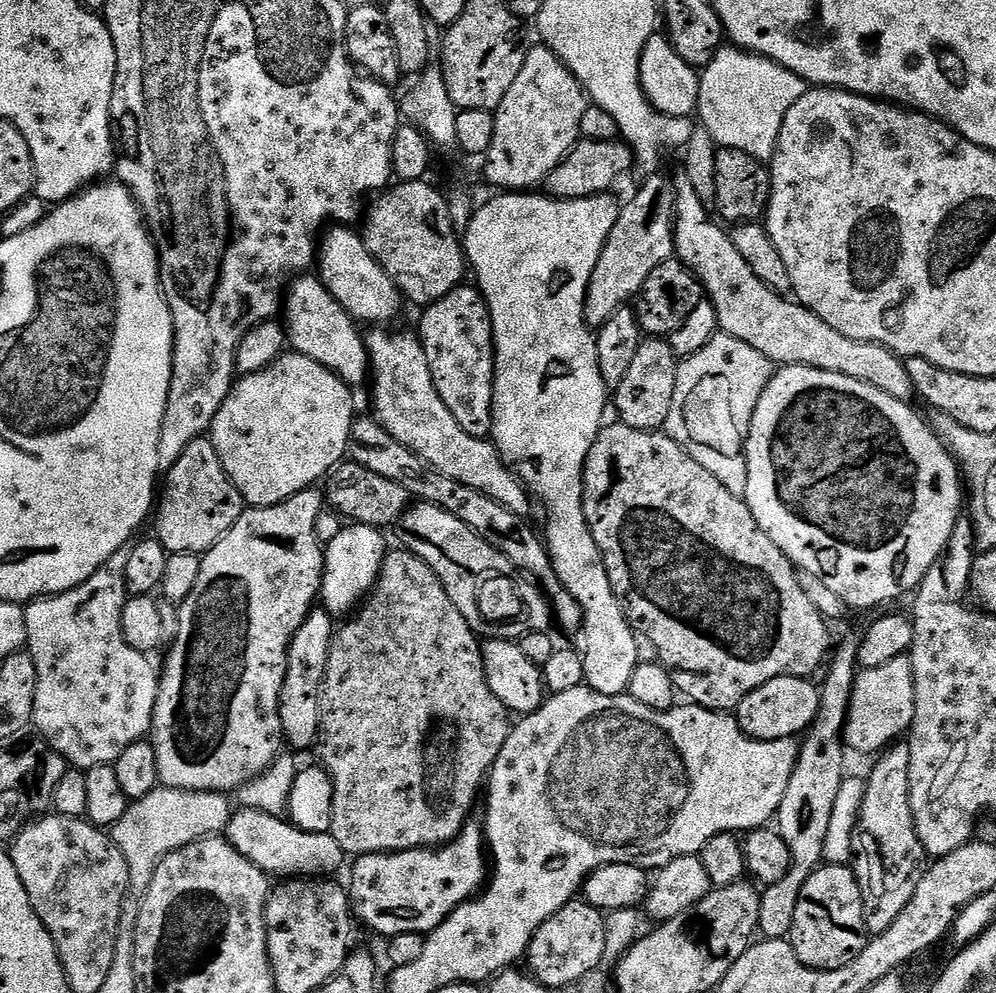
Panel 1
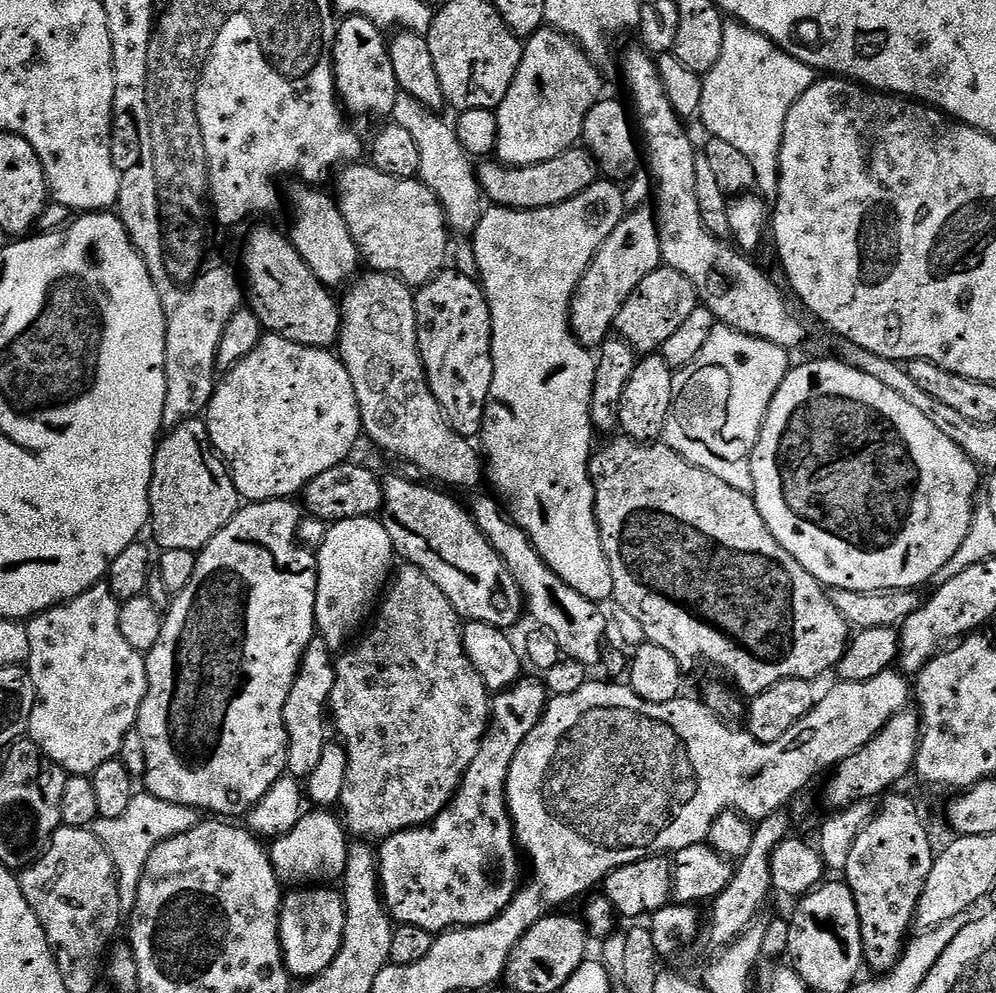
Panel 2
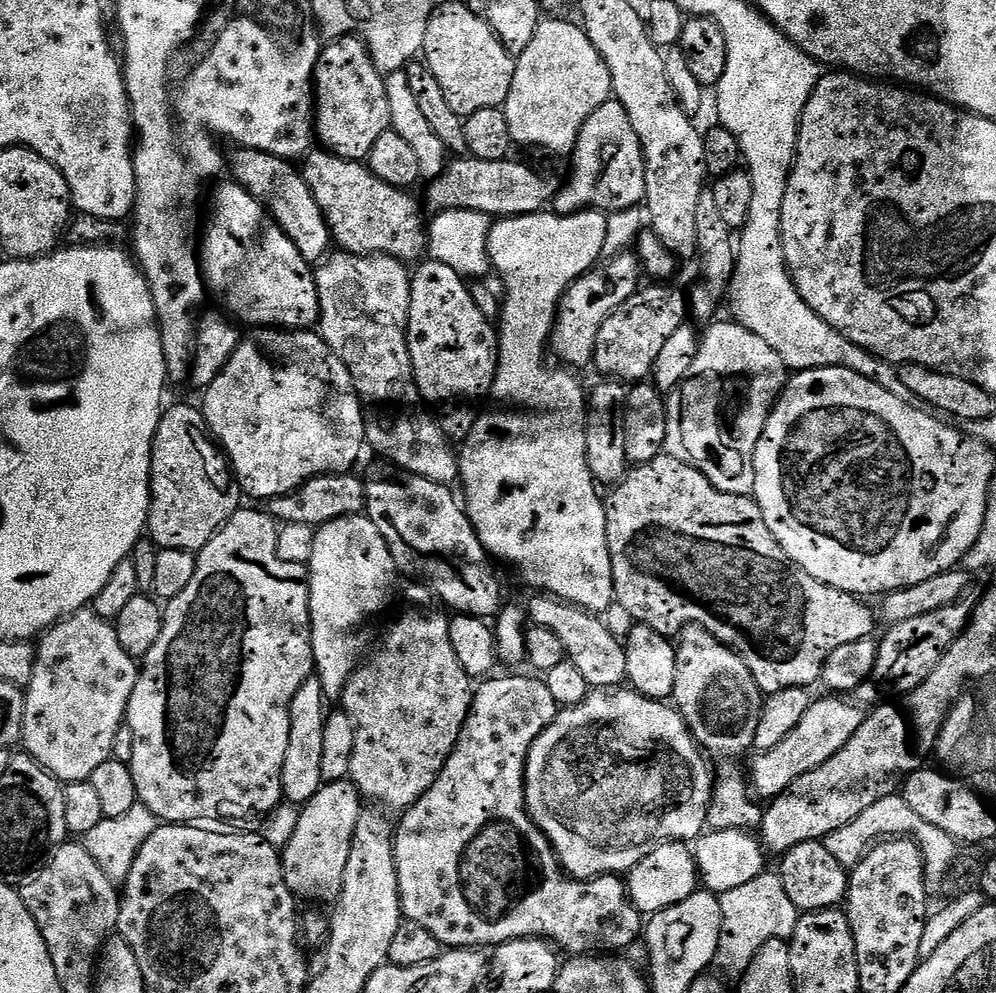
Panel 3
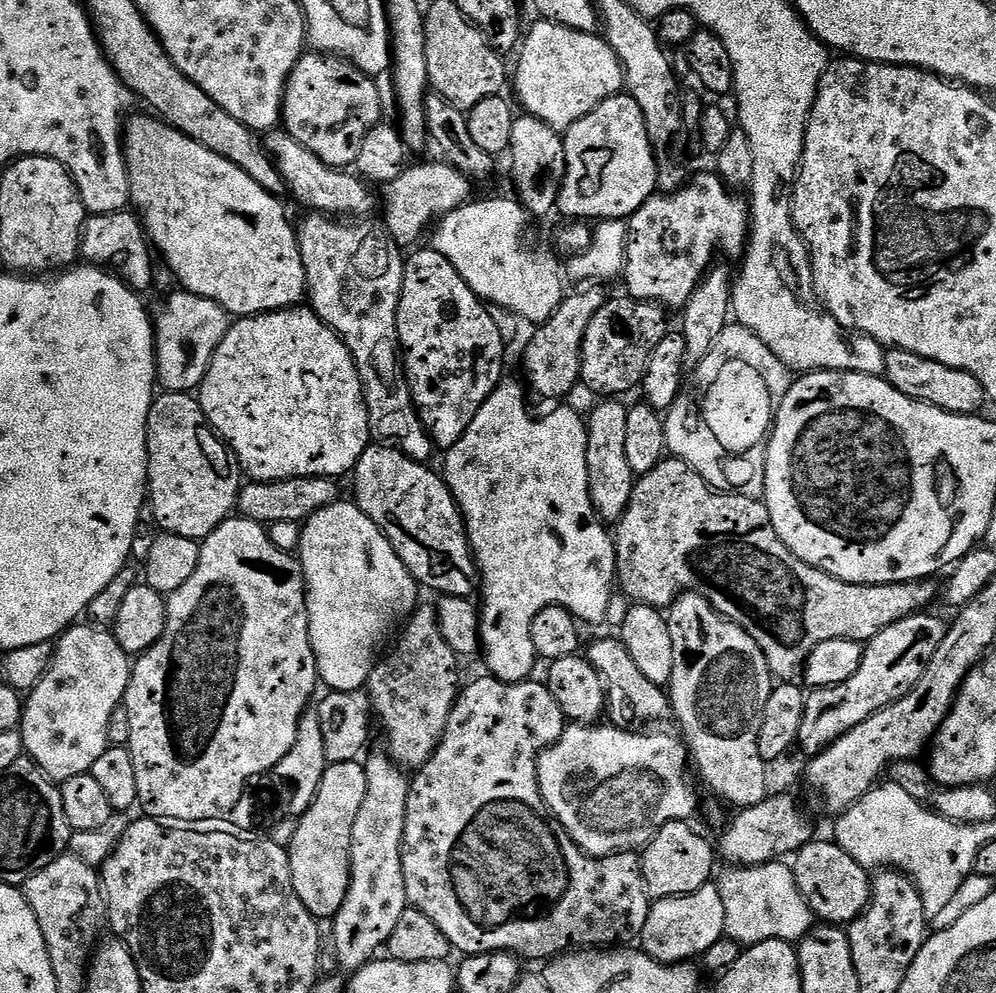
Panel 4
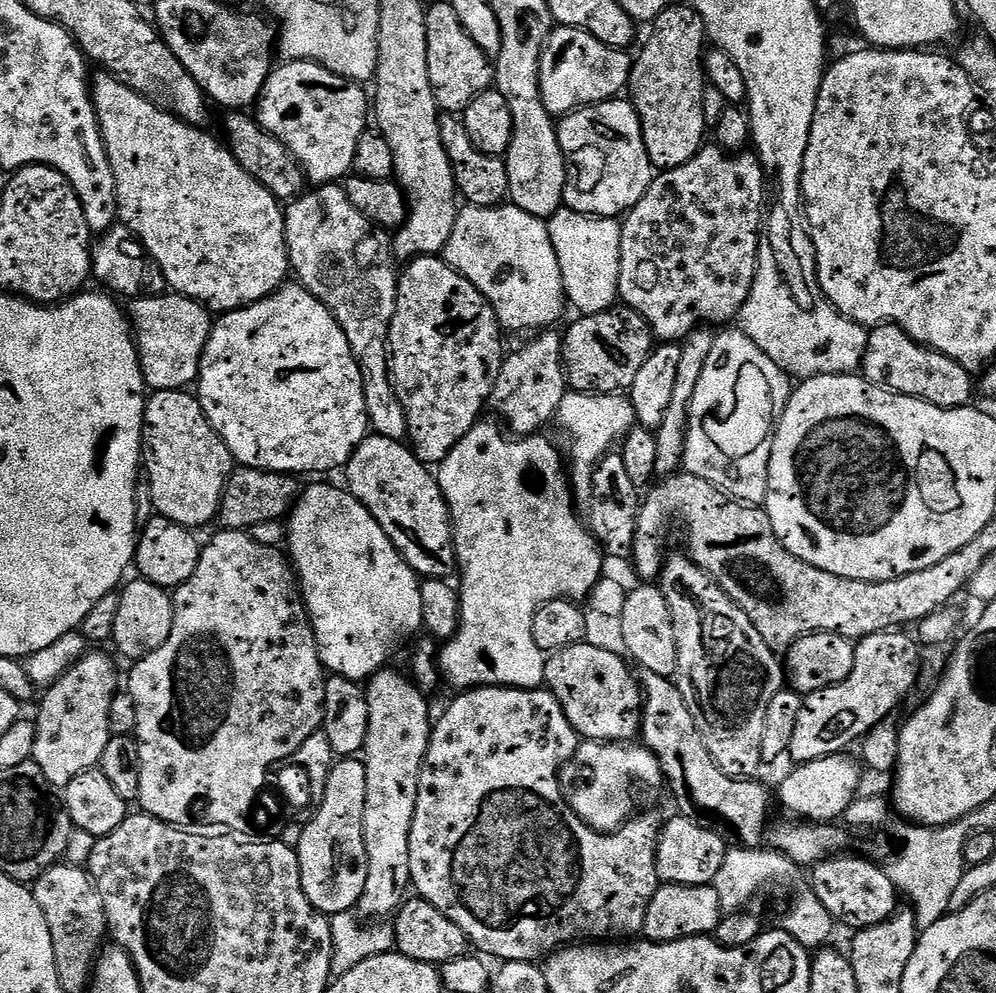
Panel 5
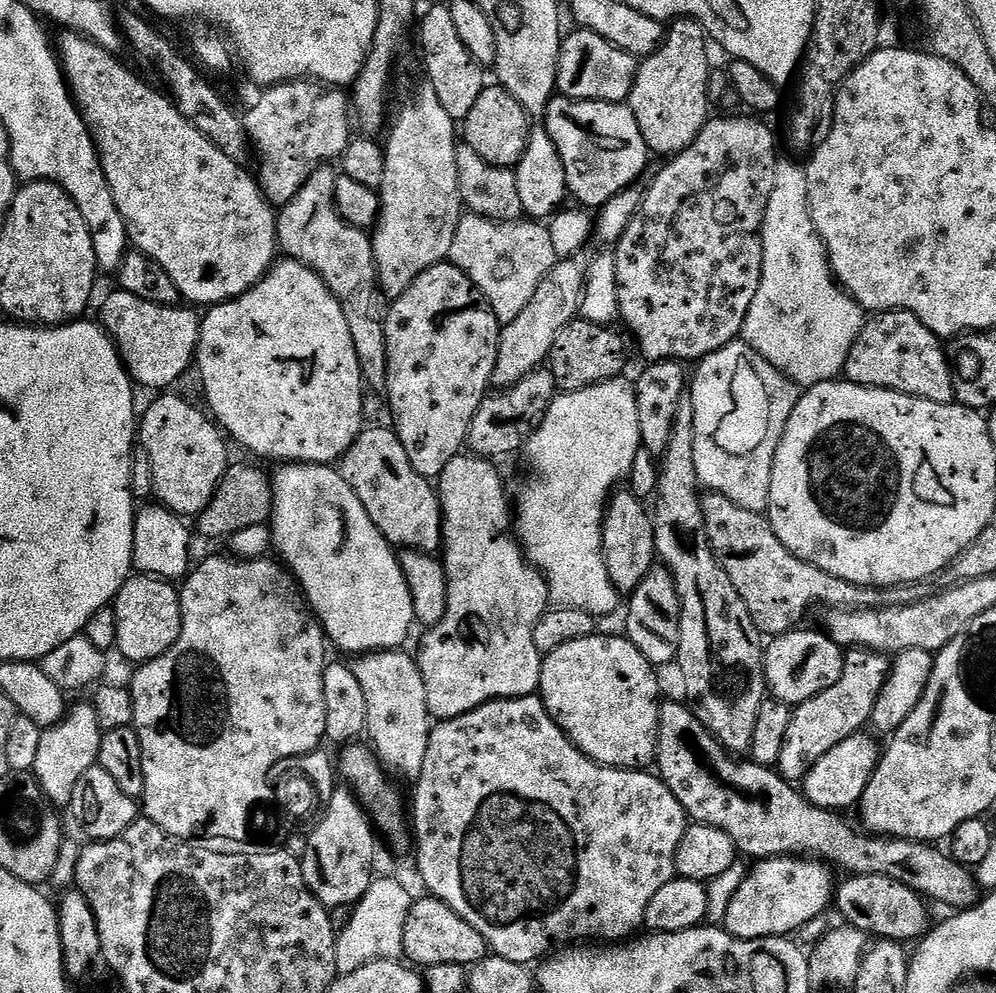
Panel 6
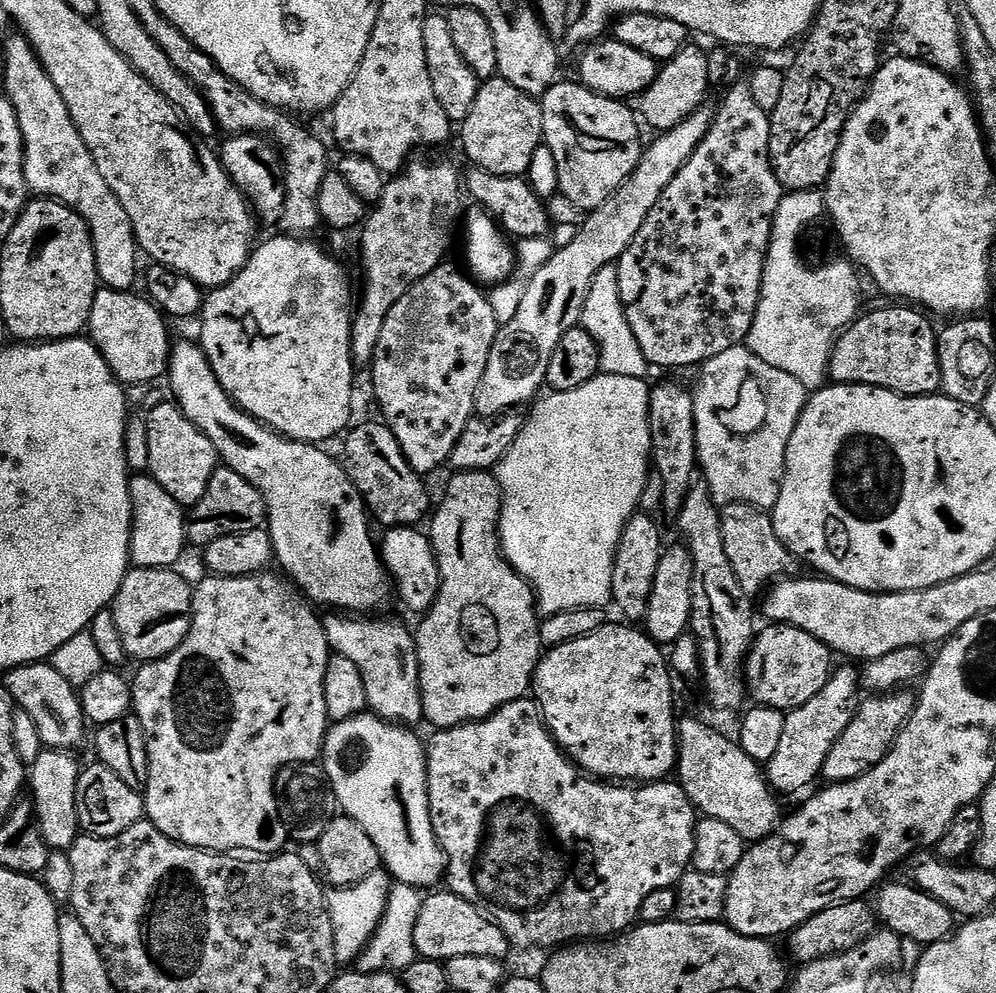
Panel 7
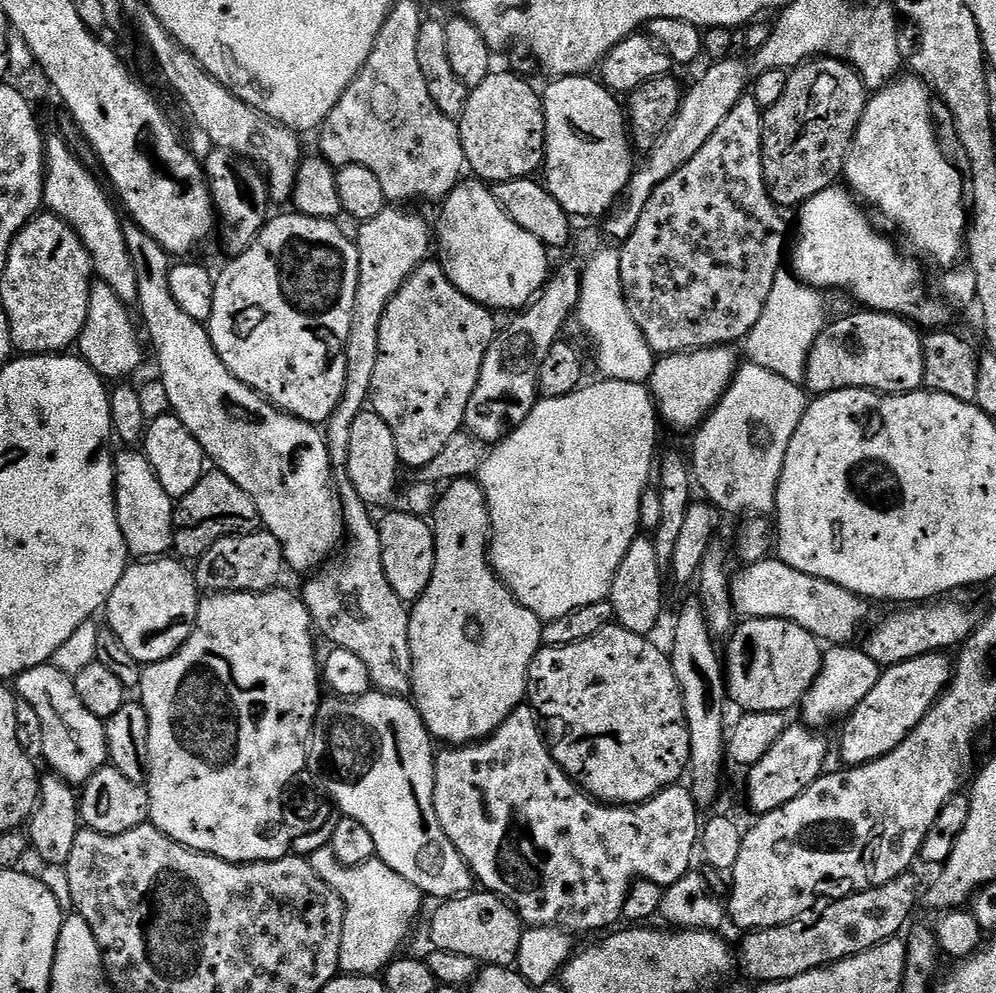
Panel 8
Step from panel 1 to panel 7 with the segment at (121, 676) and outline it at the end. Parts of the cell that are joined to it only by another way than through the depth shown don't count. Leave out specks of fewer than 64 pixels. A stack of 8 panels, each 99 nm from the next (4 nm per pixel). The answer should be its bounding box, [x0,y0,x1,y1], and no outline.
[30,750,82,852]

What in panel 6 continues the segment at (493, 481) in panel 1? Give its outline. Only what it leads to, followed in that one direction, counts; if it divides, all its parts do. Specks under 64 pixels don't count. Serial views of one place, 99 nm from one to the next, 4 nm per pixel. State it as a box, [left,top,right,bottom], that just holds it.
[276,163,388,389]

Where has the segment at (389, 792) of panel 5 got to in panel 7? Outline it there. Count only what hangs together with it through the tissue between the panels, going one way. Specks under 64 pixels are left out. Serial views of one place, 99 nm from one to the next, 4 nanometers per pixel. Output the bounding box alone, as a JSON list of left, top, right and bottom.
[323,614,424,726]

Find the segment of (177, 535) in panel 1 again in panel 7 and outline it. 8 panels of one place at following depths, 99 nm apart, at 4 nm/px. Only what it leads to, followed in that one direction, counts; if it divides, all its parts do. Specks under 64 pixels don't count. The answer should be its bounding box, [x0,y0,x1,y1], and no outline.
[146,402,218,506]

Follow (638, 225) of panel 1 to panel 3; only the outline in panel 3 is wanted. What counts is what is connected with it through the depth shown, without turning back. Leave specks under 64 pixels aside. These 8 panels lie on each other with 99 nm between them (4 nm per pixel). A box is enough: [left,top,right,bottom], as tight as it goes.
[550,250,642,370]

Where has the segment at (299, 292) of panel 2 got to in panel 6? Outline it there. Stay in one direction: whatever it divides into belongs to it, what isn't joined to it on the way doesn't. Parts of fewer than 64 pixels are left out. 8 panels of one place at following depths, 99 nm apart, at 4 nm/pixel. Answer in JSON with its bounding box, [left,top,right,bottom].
[58,30,278,305]

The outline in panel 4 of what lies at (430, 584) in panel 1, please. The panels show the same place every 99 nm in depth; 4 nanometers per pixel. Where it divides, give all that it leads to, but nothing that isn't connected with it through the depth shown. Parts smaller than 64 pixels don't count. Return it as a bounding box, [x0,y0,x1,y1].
[366,607,462,770]

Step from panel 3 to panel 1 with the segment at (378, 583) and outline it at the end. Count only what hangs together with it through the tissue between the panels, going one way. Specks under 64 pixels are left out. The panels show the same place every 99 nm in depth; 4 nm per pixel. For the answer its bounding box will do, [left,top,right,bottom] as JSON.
[318,523,384,618]

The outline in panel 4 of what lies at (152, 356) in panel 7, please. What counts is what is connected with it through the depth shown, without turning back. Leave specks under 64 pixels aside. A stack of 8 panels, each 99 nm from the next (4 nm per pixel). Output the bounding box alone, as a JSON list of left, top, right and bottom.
[154,290,230,393]

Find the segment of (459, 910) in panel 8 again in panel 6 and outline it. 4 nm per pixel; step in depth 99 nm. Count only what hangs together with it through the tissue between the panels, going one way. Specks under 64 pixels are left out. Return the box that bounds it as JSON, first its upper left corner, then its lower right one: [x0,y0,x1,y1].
[403,894,490,969]

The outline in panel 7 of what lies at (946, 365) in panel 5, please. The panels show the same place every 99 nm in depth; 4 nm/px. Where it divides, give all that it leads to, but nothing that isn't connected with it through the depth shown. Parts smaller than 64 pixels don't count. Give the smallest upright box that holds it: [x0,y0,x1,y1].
[828,306,941,396]

